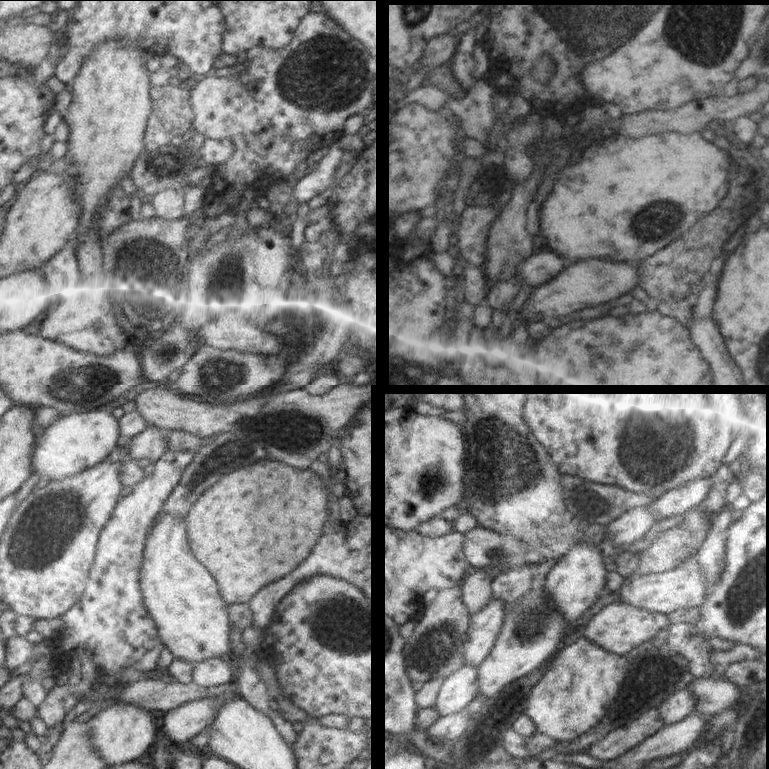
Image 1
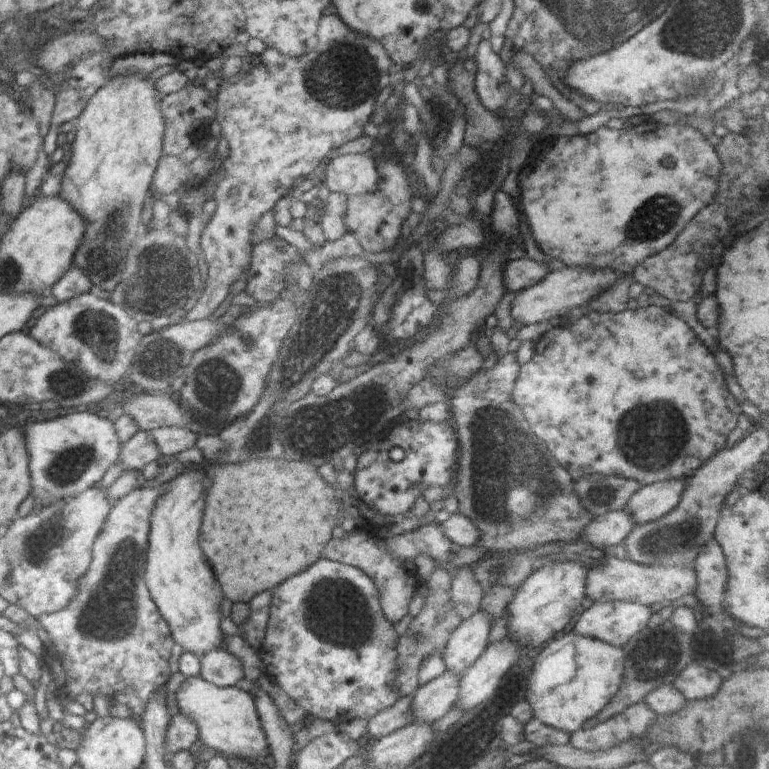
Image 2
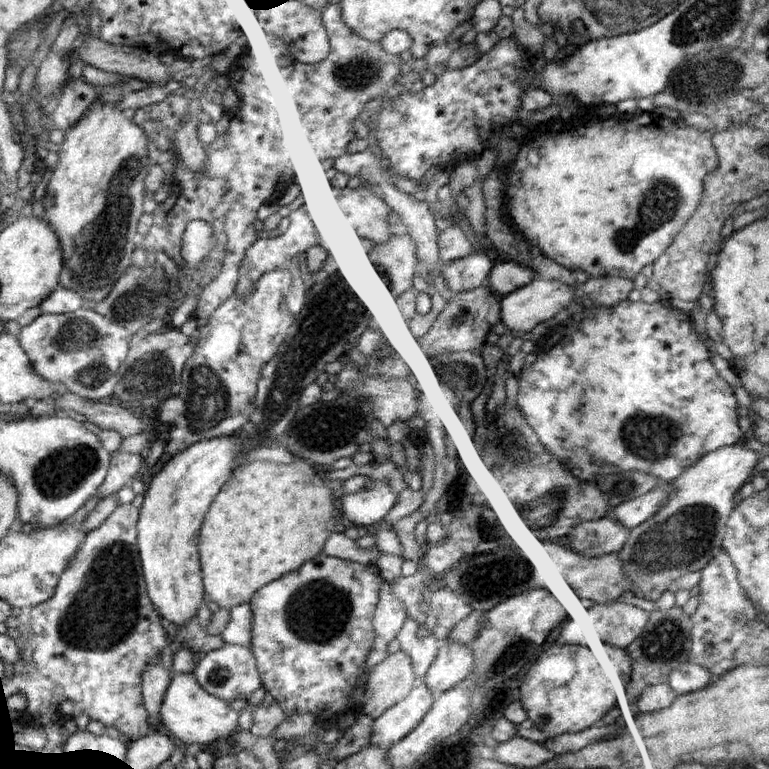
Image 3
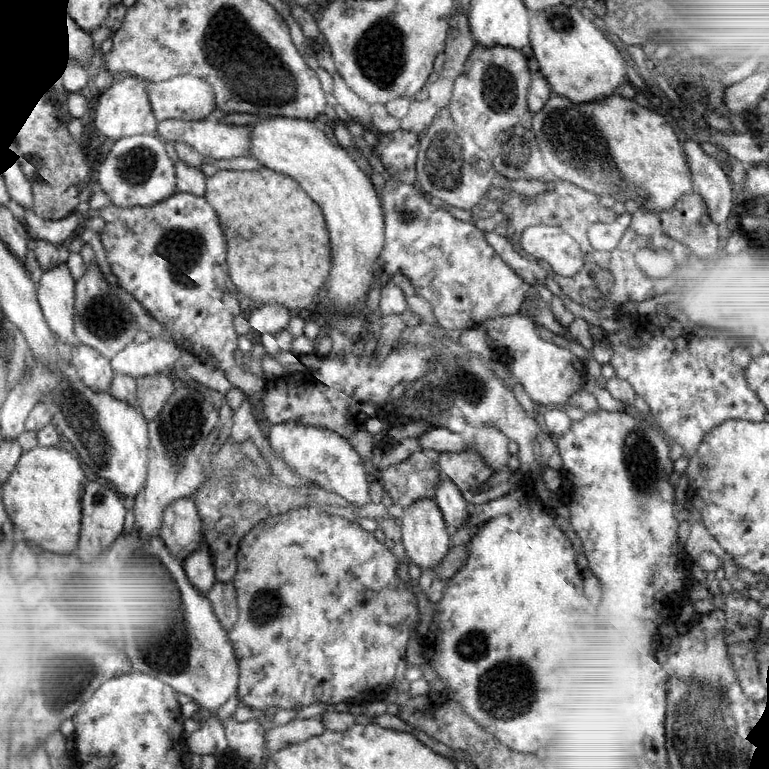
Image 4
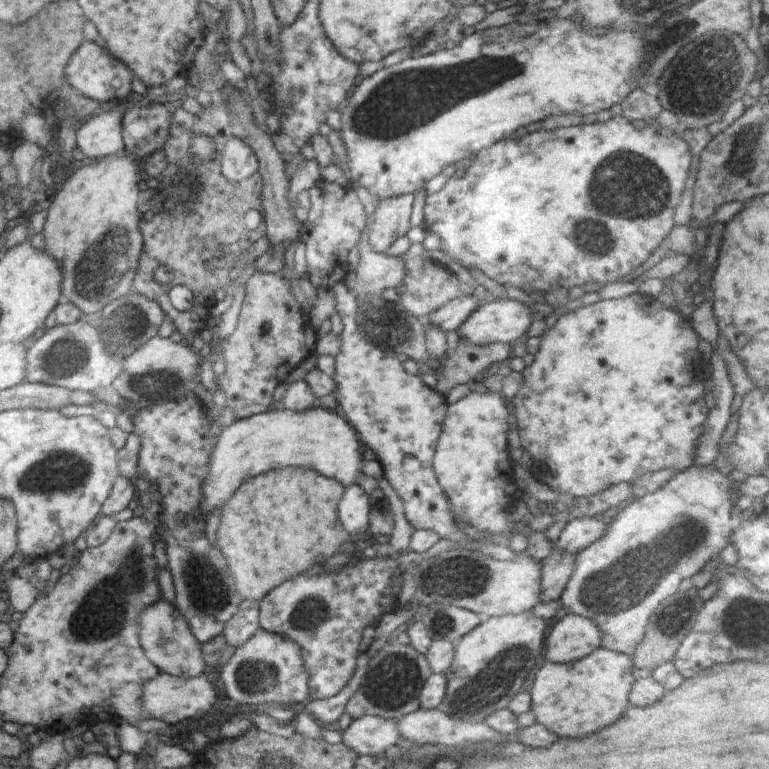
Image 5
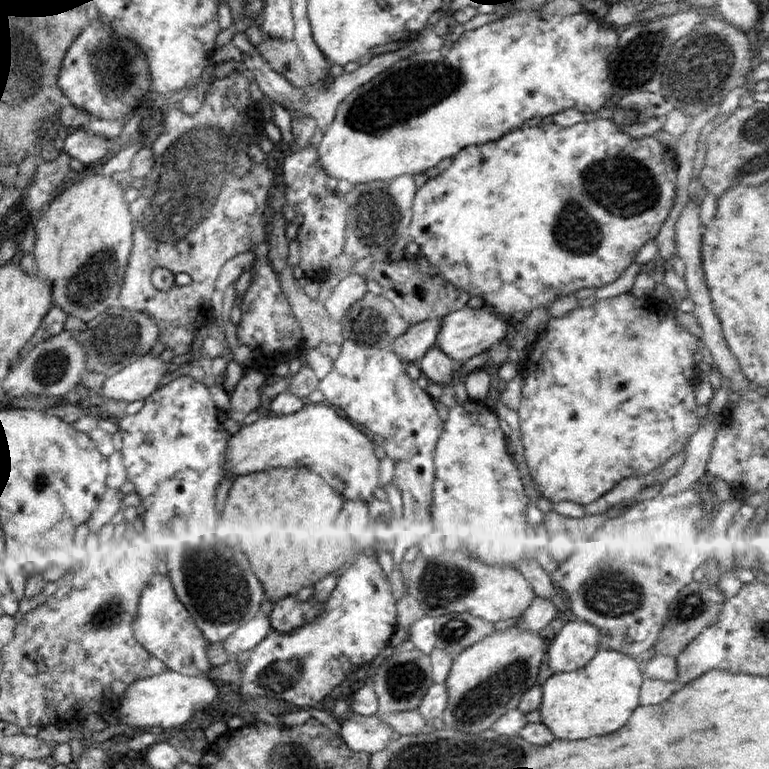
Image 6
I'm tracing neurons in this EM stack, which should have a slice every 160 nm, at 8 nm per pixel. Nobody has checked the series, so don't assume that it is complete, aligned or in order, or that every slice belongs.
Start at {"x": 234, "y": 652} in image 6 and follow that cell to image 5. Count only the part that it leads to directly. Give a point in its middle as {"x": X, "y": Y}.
{"x": 246, "y": 623}

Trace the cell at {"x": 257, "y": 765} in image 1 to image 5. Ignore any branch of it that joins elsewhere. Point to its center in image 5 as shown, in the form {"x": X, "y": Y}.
{"x": 170, "y": 699}

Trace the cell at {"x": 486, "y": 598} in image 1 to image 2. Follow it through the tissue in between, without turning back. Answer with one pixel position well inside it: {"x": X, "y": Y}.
{"x": 466, "y": 594}

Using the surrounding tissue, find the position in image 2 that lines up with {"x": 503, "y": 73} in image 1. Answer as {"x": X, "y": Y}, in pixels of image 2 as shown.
{"x": 506, "y": 70}

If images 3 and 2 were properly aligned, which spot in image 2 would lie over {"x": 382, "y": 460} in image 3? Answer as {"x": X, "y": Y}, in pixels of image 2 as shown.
{"x": 388, "y": 457}

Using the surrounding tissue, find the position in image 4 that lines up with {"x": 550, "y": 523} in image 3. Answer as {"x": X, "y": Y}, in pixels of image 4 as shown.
{"x": 212, "y": 505}

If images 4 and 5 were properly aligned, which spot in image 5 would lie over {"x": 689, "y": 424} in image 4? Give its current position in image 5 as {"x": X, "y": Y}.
{"x": 345, "y": 72}

